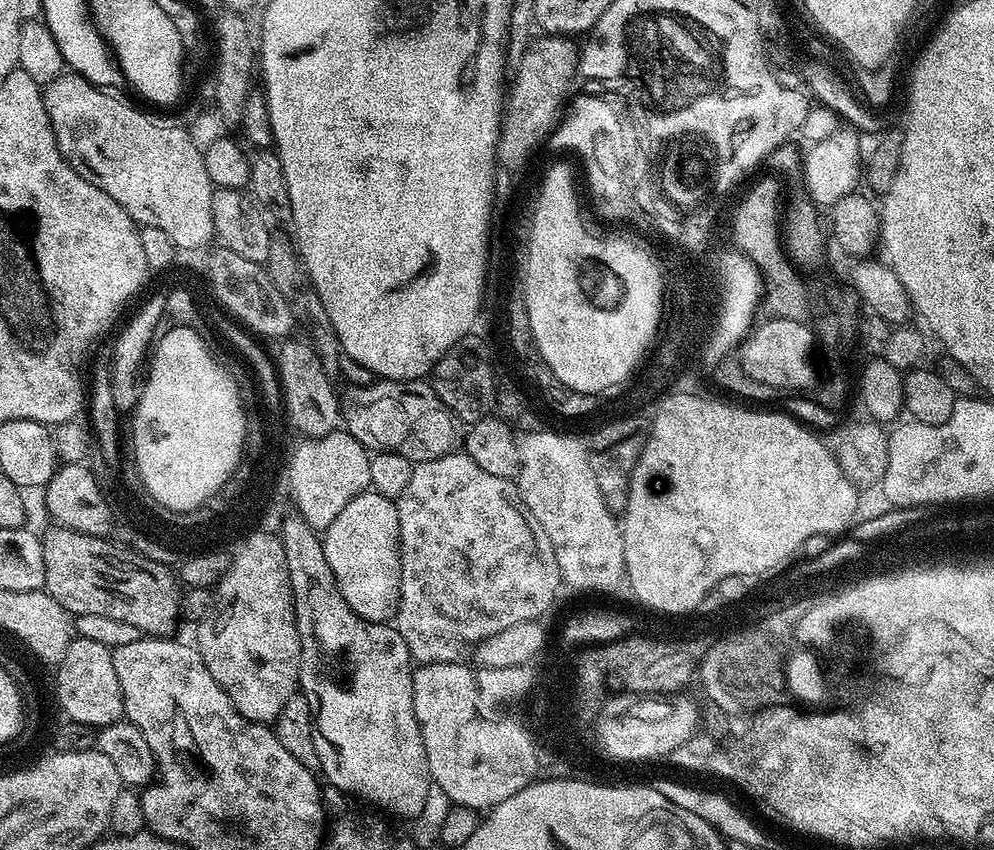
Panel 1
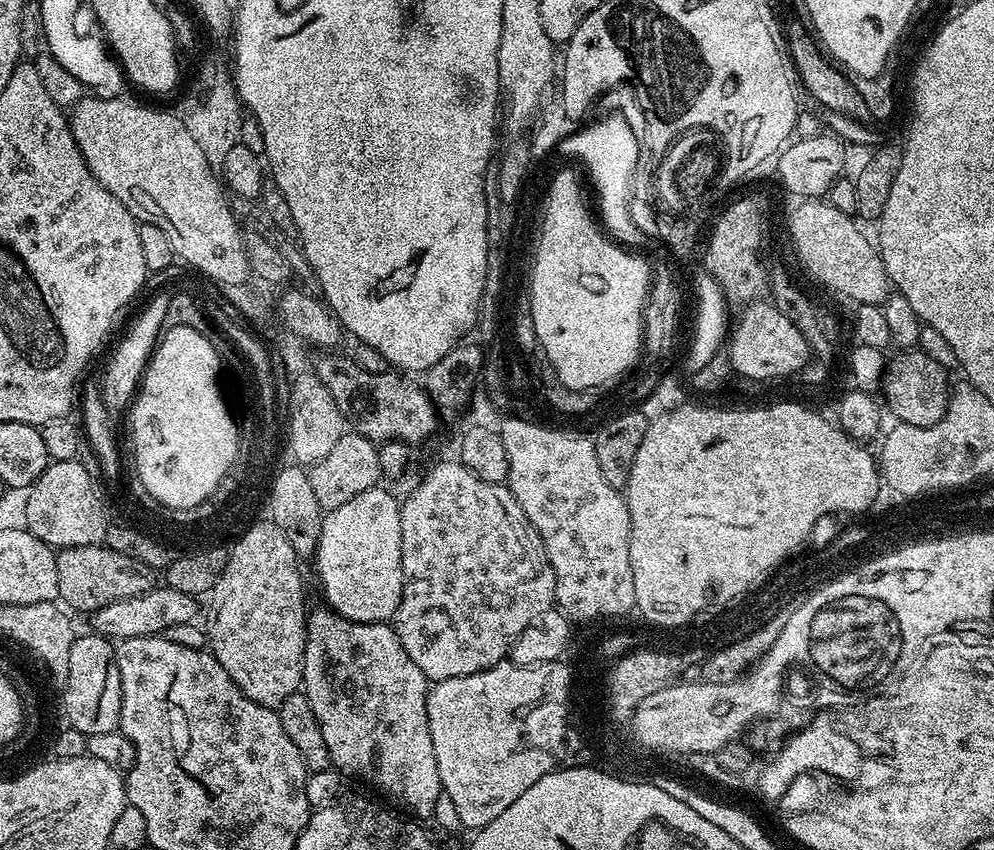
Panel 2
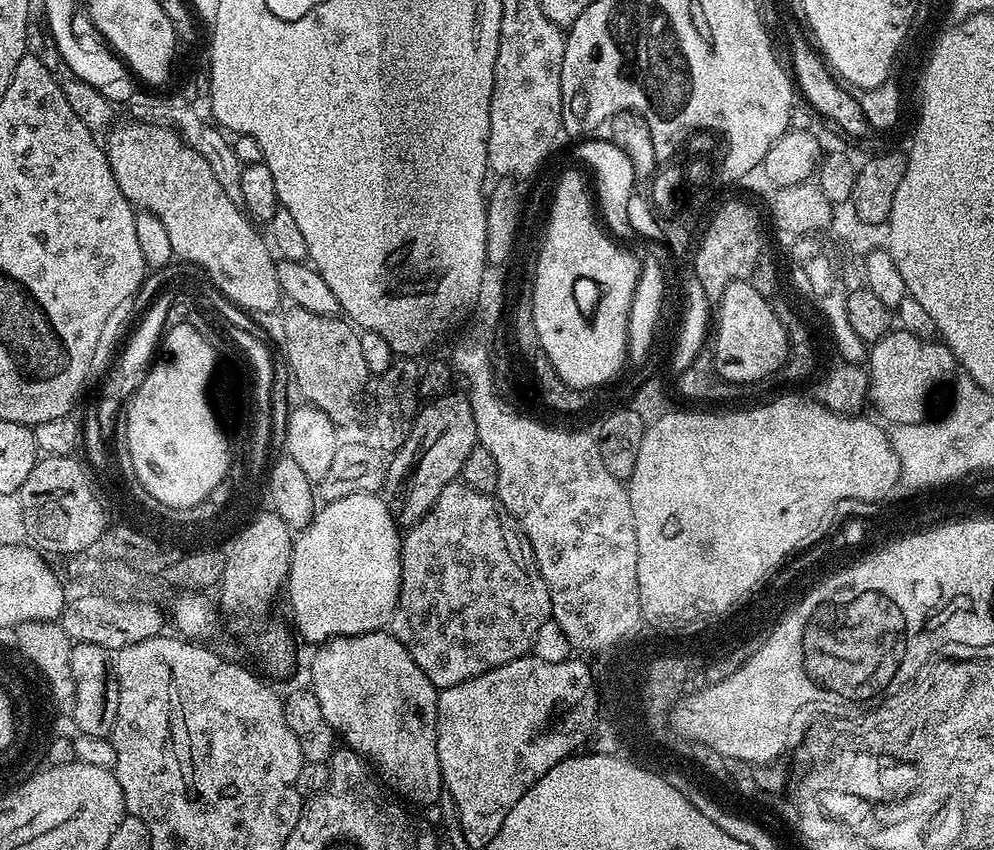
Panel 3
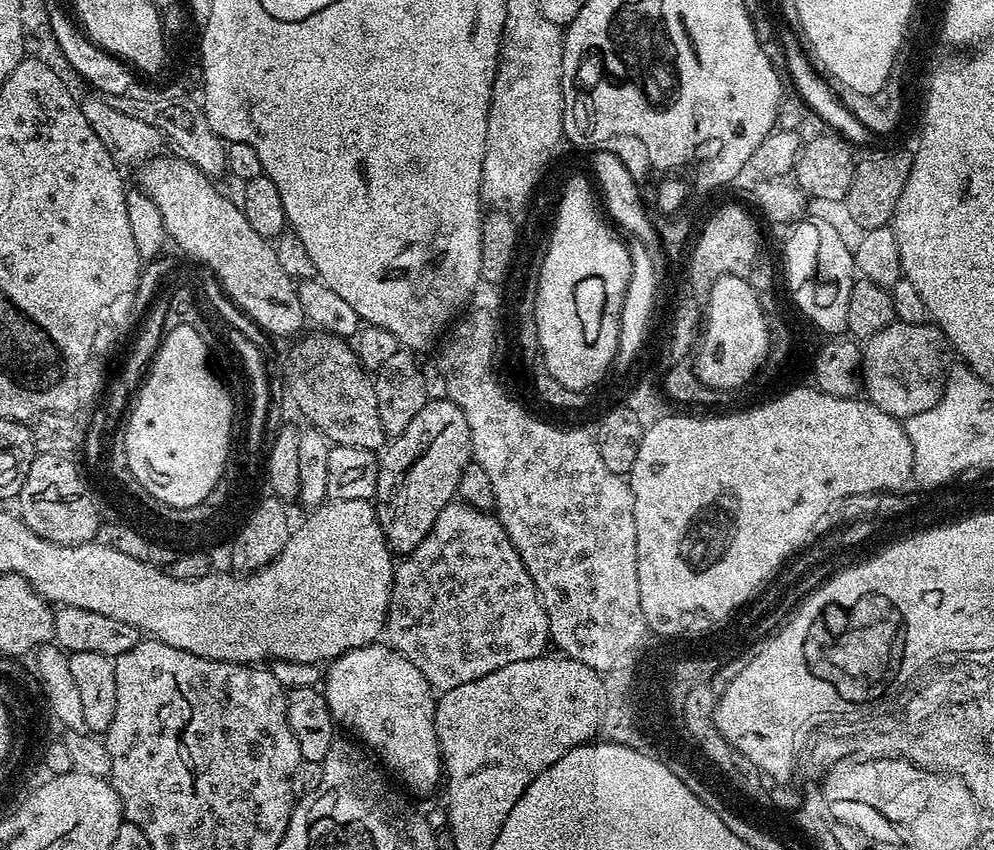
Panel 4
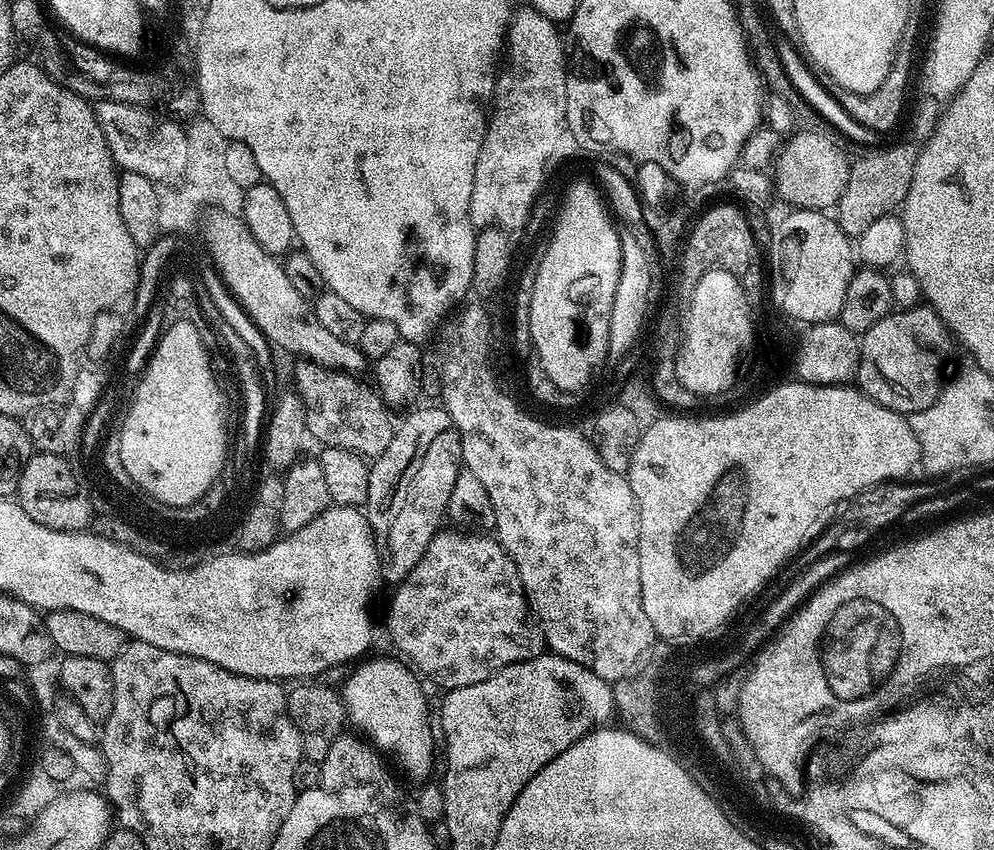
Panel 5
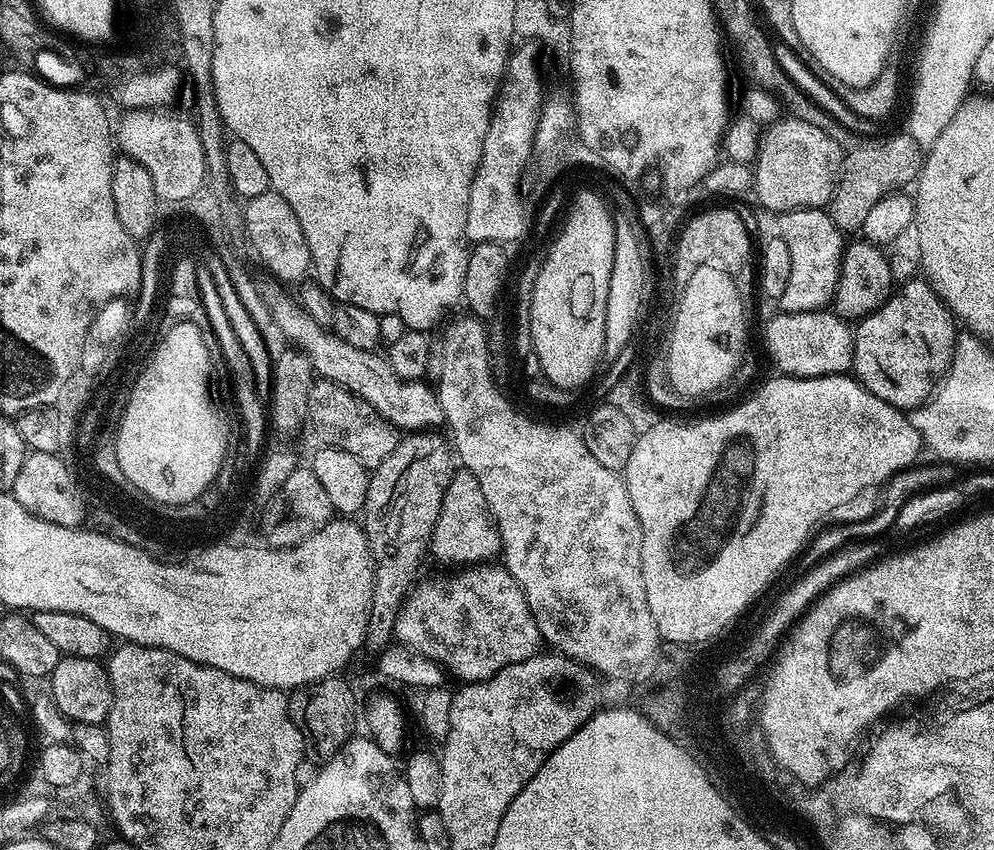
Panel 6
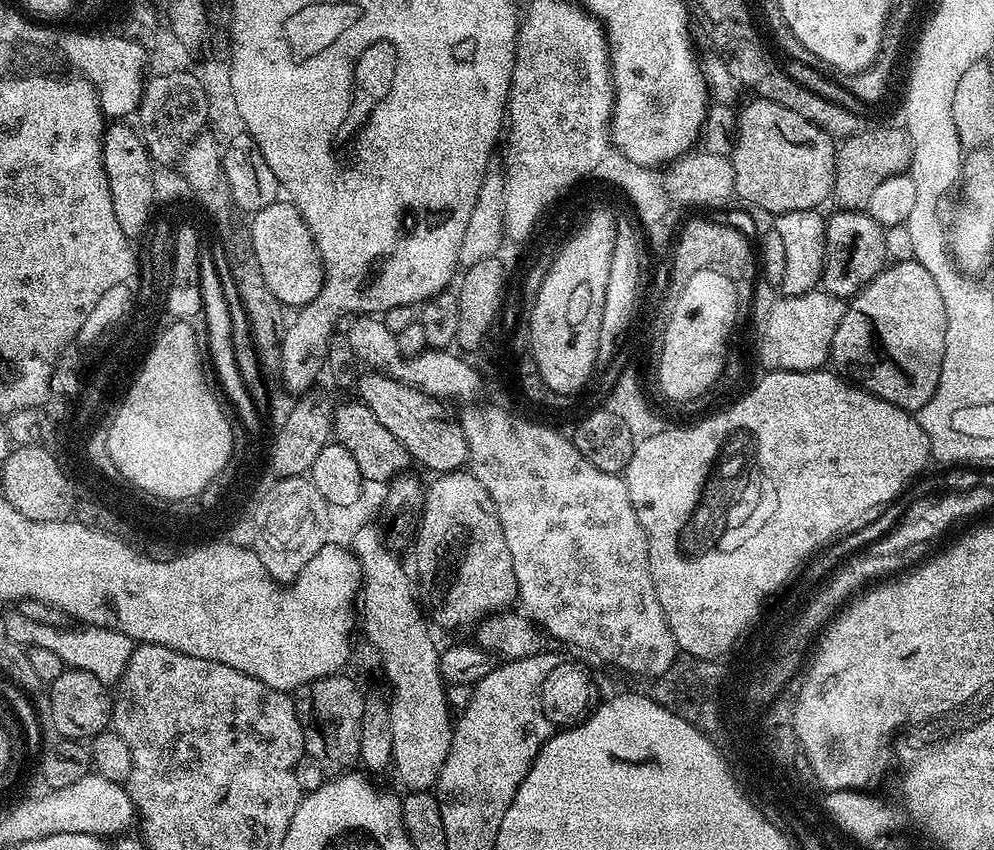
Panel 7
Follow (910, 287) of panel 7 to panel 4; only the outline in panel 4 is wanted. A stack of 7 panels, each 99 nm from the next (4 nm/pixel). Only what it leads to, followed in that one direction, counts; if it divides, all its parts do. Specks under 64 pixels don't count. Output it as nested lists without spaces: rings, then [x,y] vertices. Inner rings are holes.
[[[896,320],[863,345],[862,388],[874,406],[903,422],[914,414],[922,414],[922,410],[935,408],[953,363],[952,345],[935,324]]]

